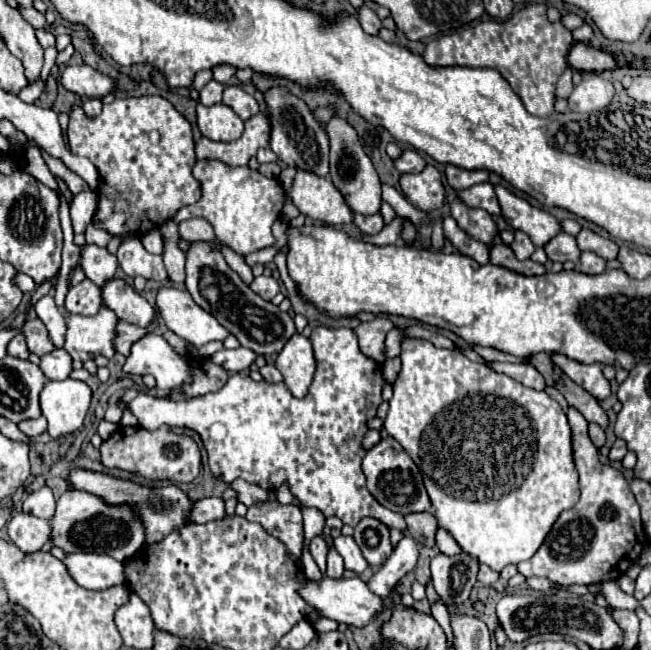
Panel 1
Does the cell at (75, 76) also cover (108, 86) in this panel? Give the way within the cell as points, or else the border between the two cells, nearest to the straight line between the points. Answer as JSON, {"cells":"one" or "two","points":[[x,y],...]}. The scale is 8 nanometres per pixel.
{"cells":"one","points":[[93,91]]}

